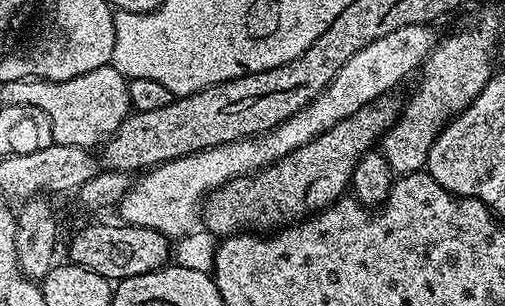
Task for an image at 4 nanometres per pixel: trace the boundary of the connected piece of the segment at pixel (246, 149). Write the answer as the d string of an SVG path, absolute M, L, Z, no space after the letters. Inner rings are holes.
M430 24L401 26L401 30L393 30L393 34L385 34L385 38L369 42L365 50L357 50L357 54L353 54L353 58L337 70L337 78L333 78L333 82L329 82L329 86L325 86L313 102L287 114L276 128L268 132L263 130L257 136L247 136L237 142L204 148L202 152L190 152L188 156L176 156L144 171L140 175L143 177L132 183L117 205L117 211L123 215L120 216L122 223L157 230L169 238L196 231L201 224L201 201L211 189L218 188L227 180L257 172L293 154L293 150L305 146L305 142L313 142L313 138L325 134L325 130L337 126L337 122L357 114L357 110L371 104L378 96L388 95L430 56L437 43L435 30ZM334 92L335 104L327 105Z

